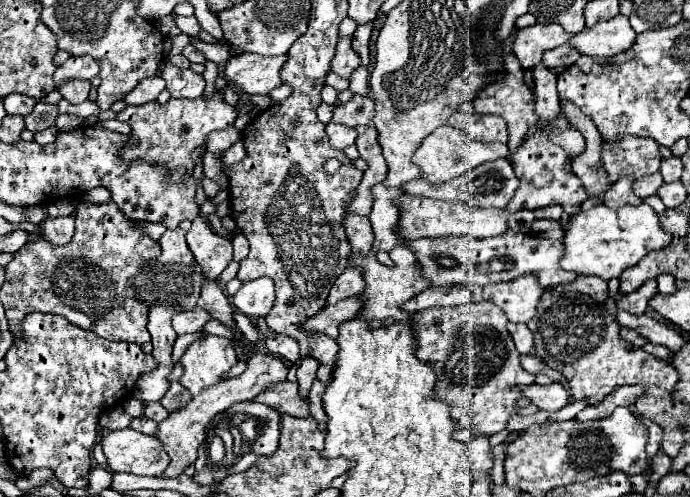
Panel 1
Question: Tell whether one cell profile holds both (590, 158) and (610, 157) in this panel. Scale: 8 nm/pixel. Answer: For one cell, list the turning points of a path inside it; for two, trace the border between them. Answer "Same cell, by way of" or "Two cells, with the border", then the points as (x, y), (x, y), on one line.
Two cells, with the border (602, 139), (601, 166), (607, 172), (607, 176), (609, 176), (609, 180), (612, 183)

